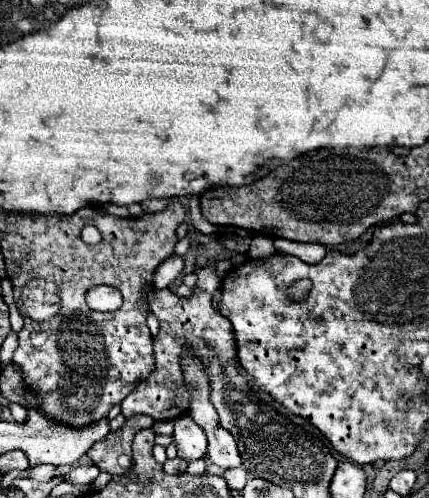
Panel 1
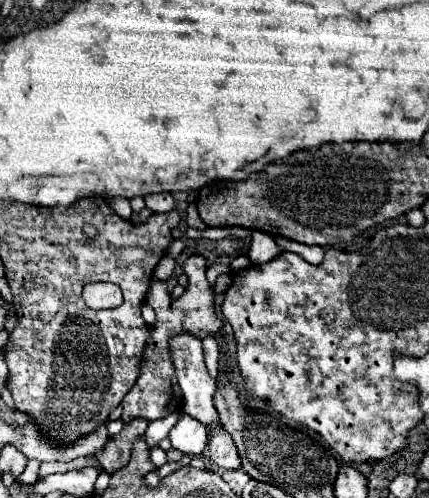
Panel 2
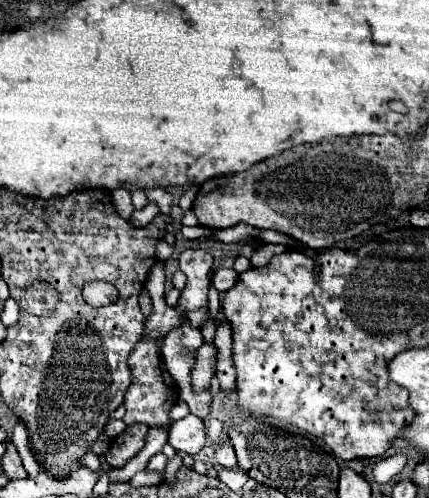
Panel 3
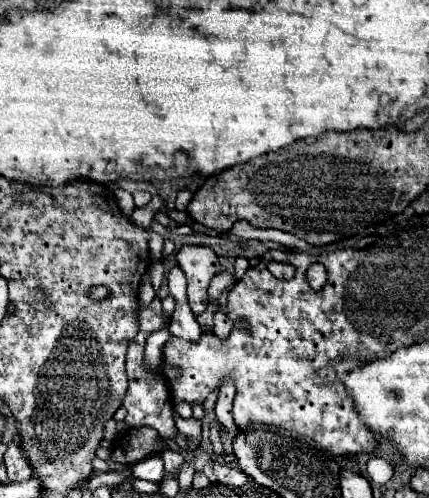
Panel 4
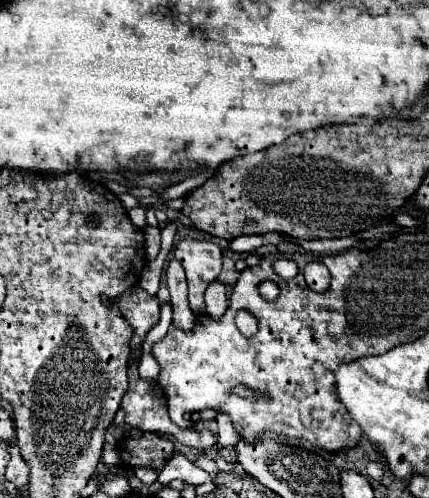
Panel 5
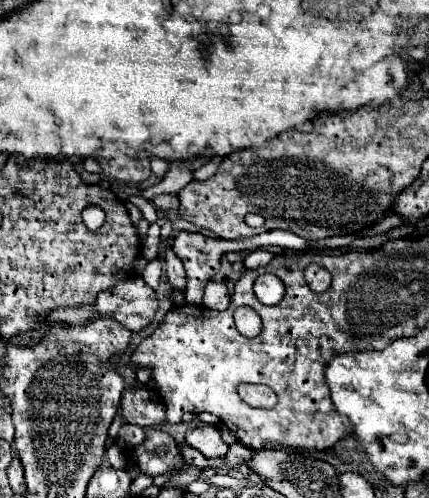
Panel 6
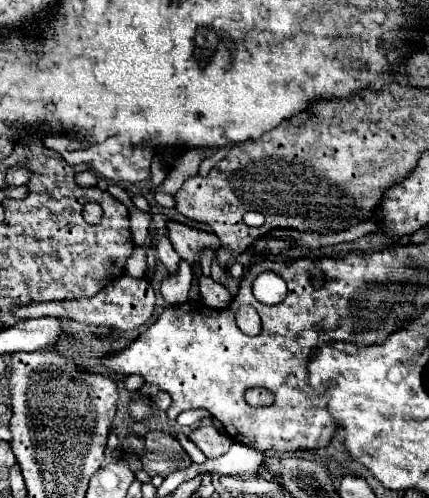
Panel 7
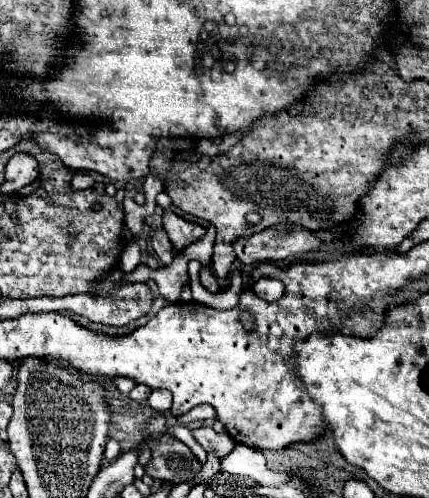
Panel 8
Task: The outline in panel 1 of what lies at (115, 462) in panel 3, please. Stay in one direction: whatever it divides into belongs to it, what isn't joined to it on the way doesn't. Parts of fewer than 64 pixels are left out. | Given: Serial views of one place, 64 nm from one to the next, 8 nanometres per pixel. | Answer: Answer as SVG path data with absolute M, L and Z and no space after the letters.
M144 414L128 418L120 430L110 432L100 444L94 444L88 450L90 460L102 472L108 472L112 476L128 474L133 464L131 446L134 434L142 428L150 428L152 424L154 424L154 420Z

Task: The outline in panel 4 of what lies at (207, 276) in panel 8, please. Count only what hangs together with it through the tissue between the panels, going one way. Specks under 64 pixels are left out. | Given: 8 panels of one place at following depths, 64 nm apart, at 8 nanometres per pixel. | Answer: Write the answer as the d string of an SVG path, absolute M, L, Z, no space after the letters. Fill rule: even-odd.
M226 271L221 272L213 277L208 288L208 300L214 302L214 300L220 300L223 291L227 286L233 283L234 275ZM218 306L218 310L214 312L214 330L216 330L216 336L226 336L232 326L234 326L234 322L230 322L228 316L222 312L222 306Z

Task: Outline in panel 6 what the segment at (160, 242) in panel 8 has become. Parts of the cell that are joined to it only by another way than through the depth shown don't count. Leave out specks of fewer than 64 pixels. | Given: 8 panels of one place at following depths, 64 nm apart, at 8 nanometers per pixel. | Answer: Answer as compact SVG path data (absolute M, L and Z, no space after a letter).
M168 246L164 248L164 266L166 266L166 274L168 274L168 280L174 288L186 288L186 272L184 272L184 266L182 266L182 260L174 254L174 250Z

